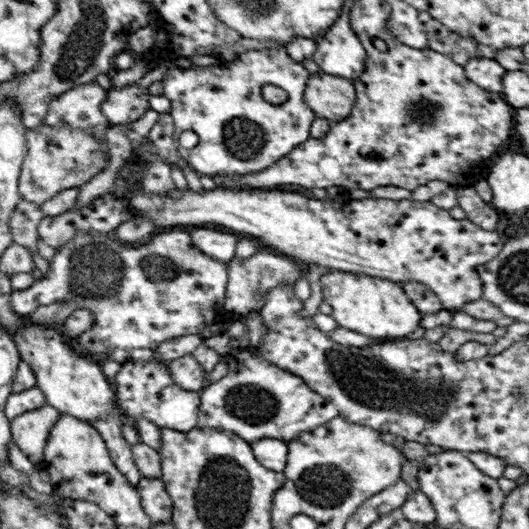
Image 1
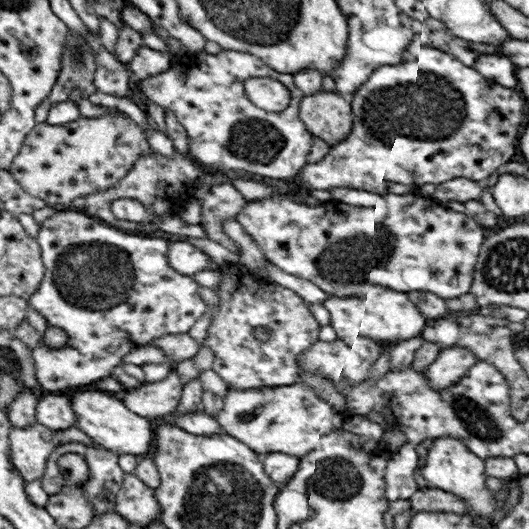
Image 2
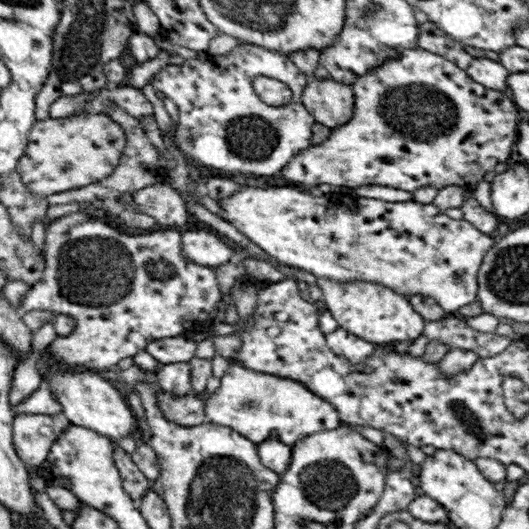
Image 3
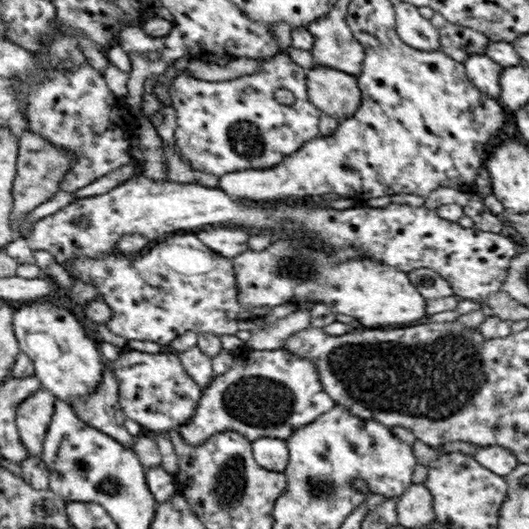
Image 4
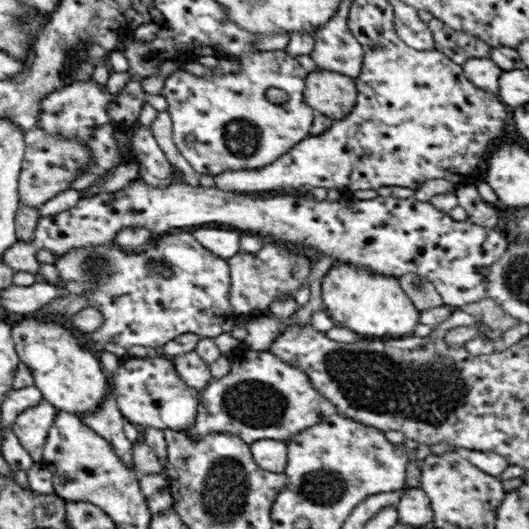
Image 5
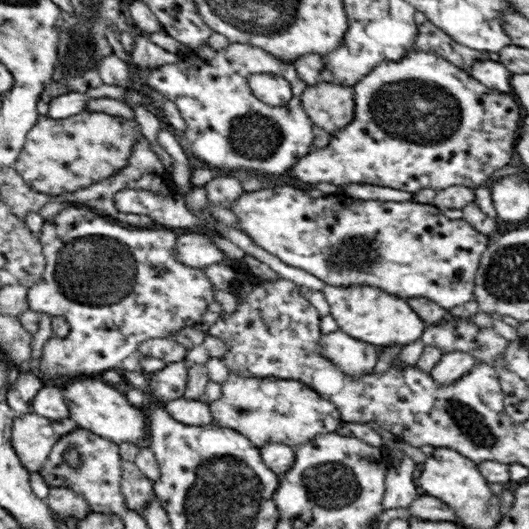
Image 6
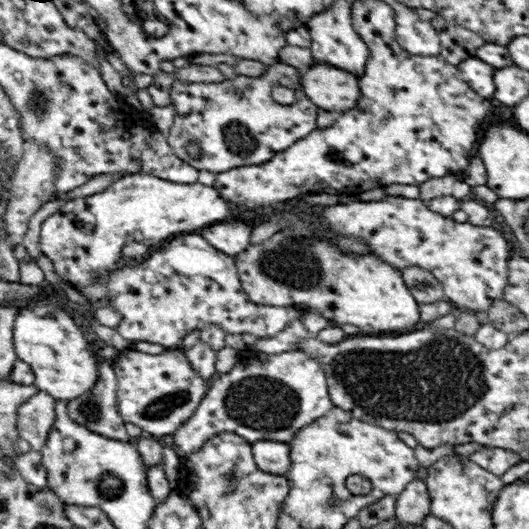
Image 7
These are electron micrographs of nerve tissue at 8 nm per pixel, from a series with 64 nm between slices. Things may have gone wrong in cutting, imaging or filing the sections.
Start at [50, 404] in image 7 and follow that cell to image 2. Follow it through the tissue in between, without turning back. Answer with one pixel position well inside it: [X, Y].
[29, 447]

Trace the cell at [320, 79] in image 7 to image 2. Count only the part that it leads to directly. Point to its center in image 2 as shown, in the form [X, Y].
[326, 116]

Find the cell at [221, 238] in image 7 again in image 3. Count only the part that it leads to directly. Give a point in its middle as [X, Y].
[203, 249]

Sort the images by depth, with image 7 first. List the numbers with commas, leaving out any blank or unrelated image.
7, 4, 5, 1, 3, 6, 2

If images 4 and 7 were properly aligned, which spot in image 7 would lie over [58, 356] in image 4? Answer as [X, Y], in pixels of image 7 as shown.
[57, 365]

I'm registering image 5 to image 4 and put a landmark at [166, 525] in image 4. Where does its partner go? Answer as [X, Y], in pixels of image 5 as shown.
[163, 528]

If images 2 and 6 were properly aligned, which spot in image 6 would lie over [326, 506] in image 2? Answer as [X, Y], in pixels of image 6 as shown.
[324, 513]

